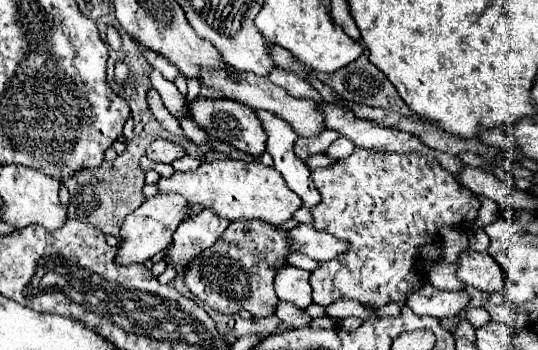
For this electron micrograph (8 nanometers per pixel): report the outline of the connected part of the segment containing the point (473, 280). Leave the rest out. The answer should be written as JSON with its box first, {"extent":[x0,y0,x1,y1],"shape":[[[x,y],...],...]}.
{"extent":[456,250,504,294],"shape":[[[474,250],[462,252],[456,276],[466,286],[478,288],[486,294],[494,294],[504,288],[500,266],[486,252],[474,252]]]}

